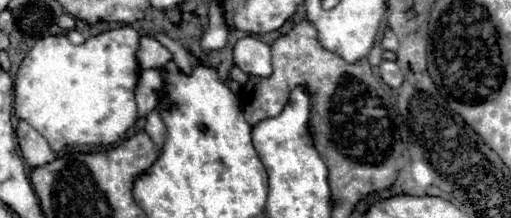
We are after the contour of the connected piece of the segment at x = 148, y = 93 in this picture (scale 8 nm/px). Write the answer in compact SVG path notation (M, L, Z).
M142 70L140 80L136 86L136 102L138 102L138 116L144 118L150 114L158 104L158 90L162 88L162 76L158 70Z

